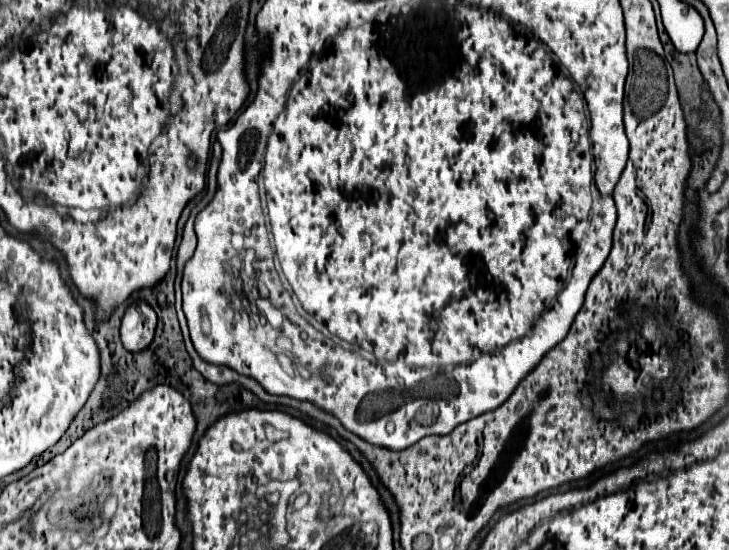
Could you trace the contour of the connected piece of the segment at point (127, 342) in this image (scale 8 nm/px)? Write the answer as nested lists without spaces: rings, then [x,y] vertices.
[[[144,302],[132,304],[126,310],[120,326],[124,348],[128,348],[130,352],[142,352],[142,348],[146,348],[152,342],[154,332],[156,332],[154,310]]]

